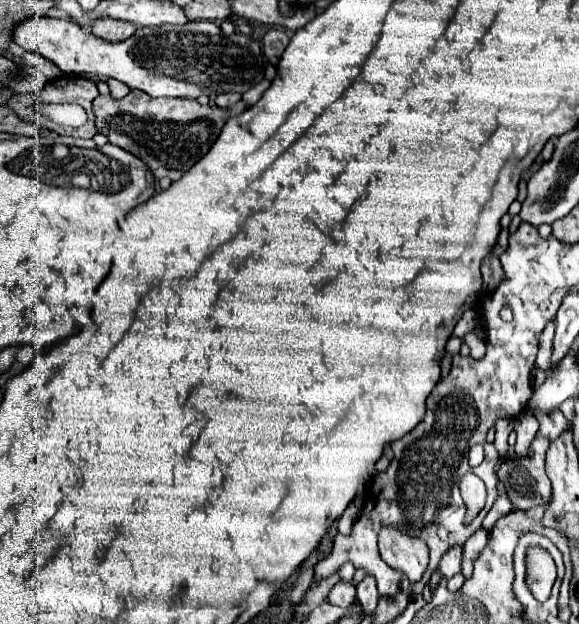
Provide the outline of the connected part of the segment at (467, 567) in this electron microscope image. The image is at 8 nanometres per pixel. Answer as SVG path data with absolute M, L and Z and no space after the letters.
M480 528L466 542L465 552L463 552L463 564L461 564L461 572L465 578L469 578L469 574L473 572L473 558L477 558L477 554L481 552L487 545L488 531Z

